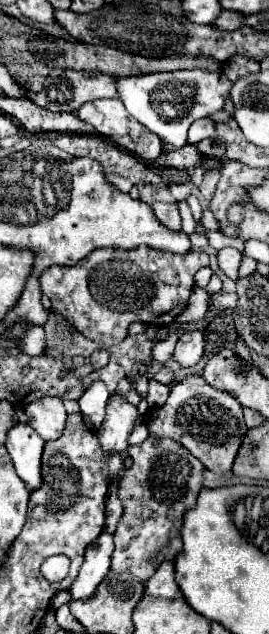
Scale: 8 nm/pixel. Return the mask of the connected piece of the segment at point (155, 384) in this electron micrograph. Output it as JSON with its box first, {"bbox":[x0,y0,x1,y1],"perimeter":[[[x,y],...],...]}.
{"bbox":[146,378,170,408],"perimeter":[[[150,378],[150,386],[148,386],[148,394],[146,394],[146,402],[150,408],[162,406],[166,402],[168,394],[170,394],[170,388],[166,384],[160,384],[158,380]]]}

